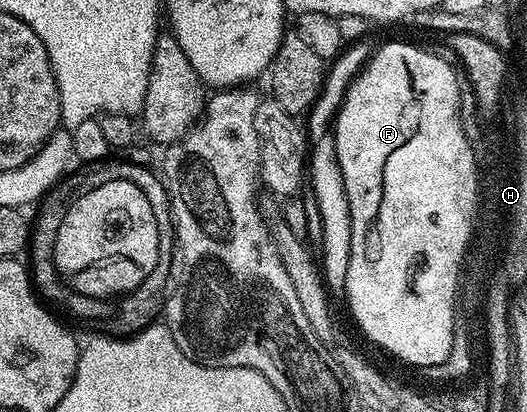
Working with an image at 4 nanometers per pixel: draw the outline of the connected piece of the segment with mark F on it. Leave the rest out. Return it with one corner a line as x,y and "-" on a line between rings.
388,43
385,47
375,48
374,54
368,59
363,66
363,70
349,84
344,95
343,102
340,104
339,110
335,114
334,134
336,137
337,157
341,163
342,177
345,179
346,197
349,199
350,217
353,221
350,238
350,263
349,271
346,273
346,281
344,290
346,298
348,297
348,307
352,310
352,315
356,318
358,326
364,330
364,335
368,339
373,339
377,343
377,348
392,348
393,353
404,355
404,359
410,360
409,368
415,363
437,363
439,359
444,359
444,355
448,353
448,340
452,340
452,311
453,302
458,297
461,290
461,267
468,252
469,239
472,232
469,228
468,215
472,215
472,155
468,155
468,144
466,133
463,131
463,121
460,119
460,106
458,105
458,81
454,78
454,69
450,65
446,65
446,61
442,61
442,57
438,57
430,49
424,51
420,47
415,47
412,43

